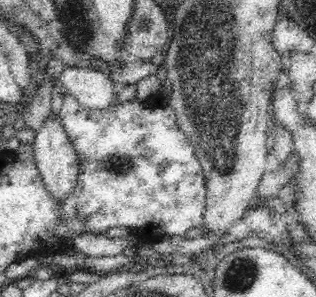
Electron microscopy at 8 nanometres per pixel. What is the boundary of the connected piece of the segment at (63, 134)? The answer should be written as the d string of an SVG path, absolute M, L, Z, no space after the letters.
M51 111L40 122L38 130L35 131L34 155L46 189L56 197L63 198L75 185L79 168L60 113Z

